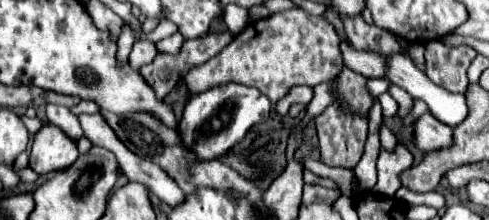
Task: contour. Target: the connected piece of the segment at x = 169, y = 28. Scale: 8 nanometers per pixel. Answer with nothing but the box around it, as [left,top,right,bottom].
[138,20,178,43]

